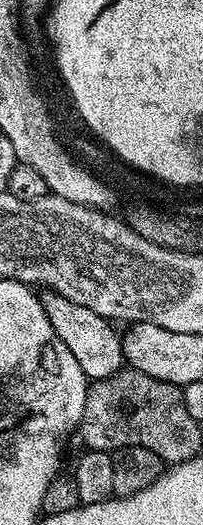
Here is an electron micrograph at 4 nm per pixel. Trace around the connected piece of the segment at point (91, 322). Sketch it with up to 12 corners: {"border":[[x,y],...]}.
{"border":[[51,290],[41,295],[59,341],[90,381],[122,370],[110,320]]}

